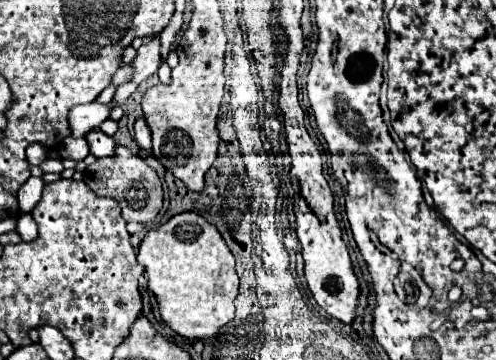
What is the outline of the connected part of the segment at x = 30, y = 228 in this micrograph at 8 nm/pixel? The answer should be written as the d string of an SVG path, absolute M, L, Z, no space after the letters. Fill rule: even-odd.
M22 213L22 215L18 217L16 231L20 233L22 241L26 241L26 243L32 243L32 241L36 239L36 235L38 235L38 231L36 231L36 221L32 219L30 213Z

